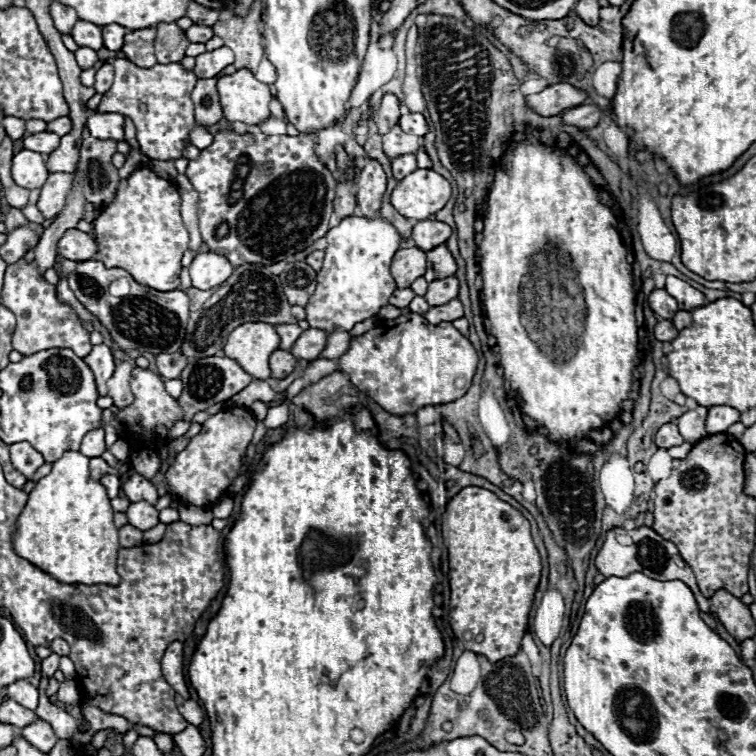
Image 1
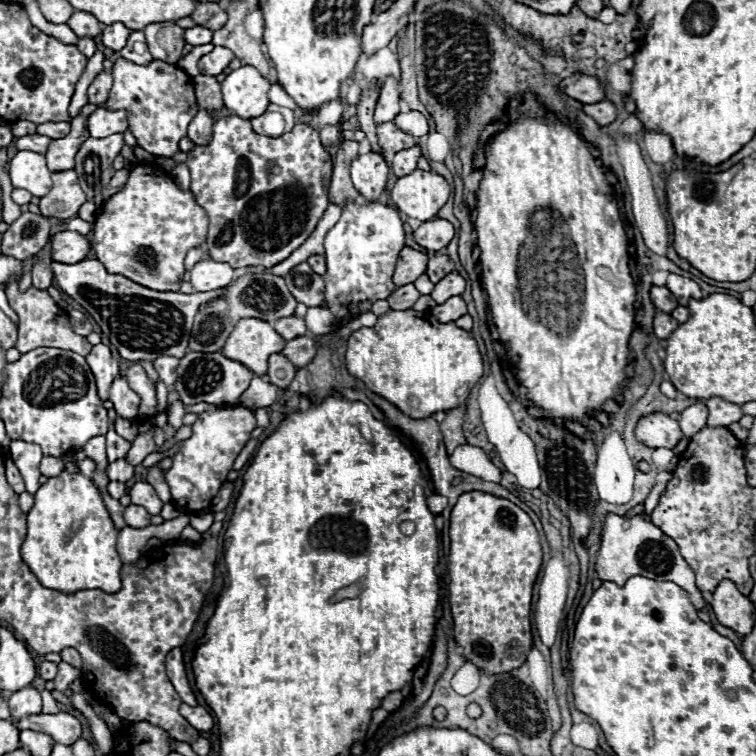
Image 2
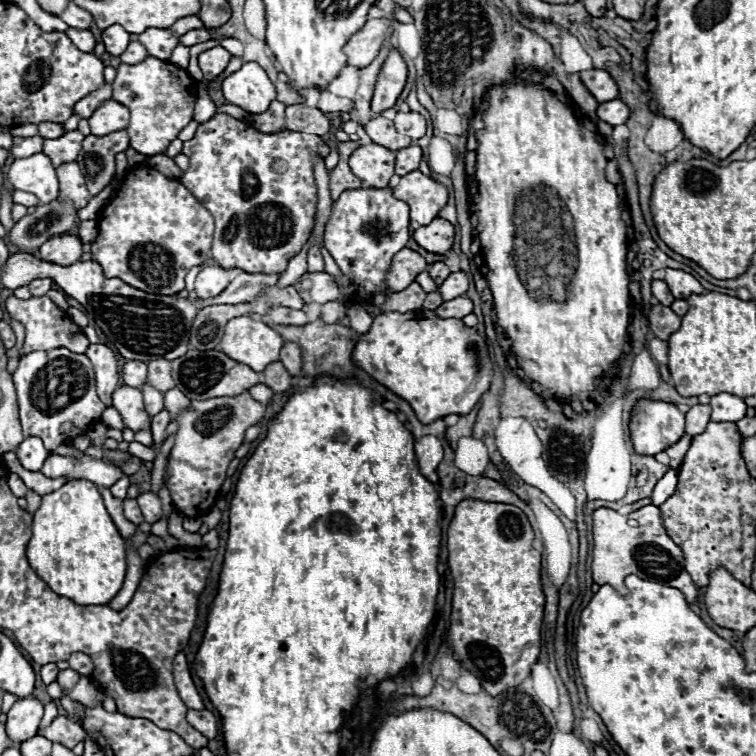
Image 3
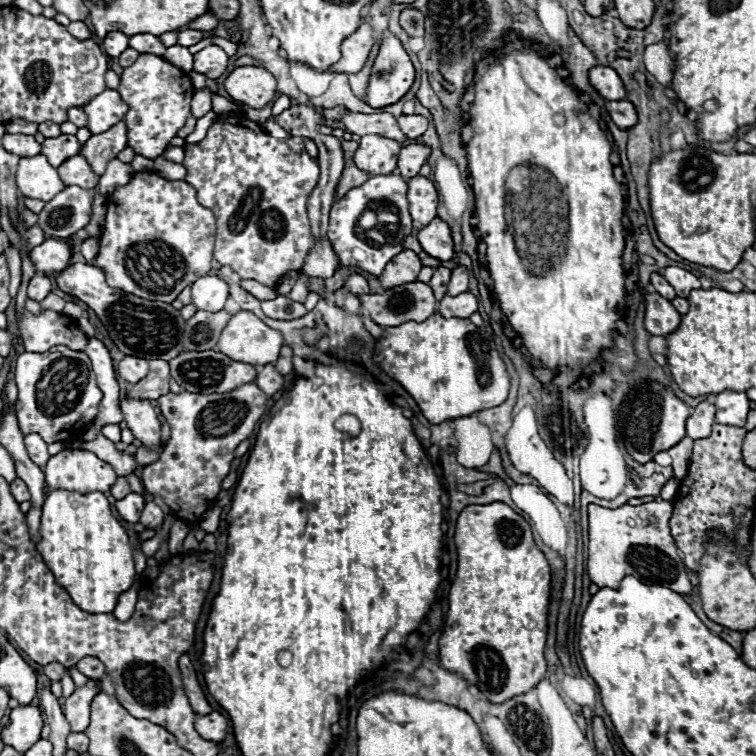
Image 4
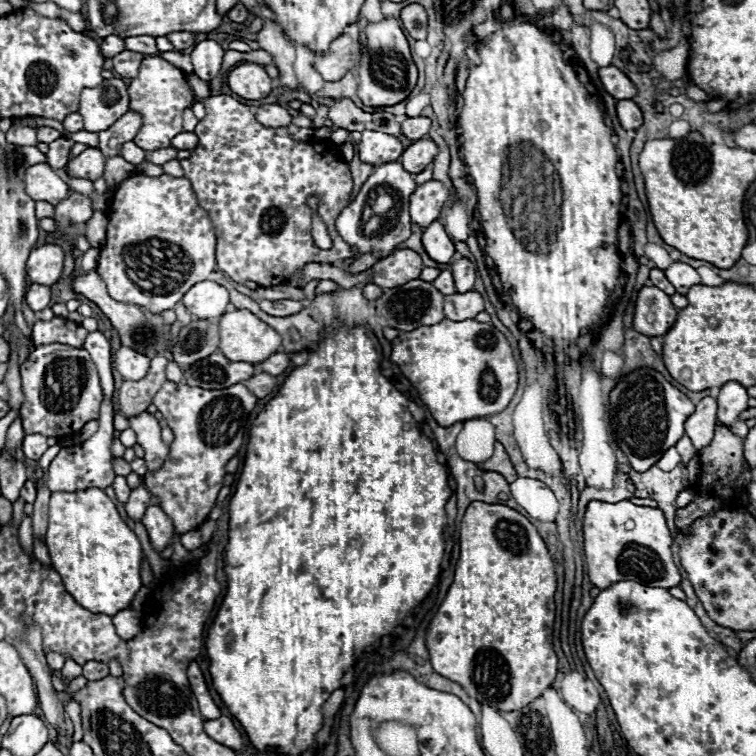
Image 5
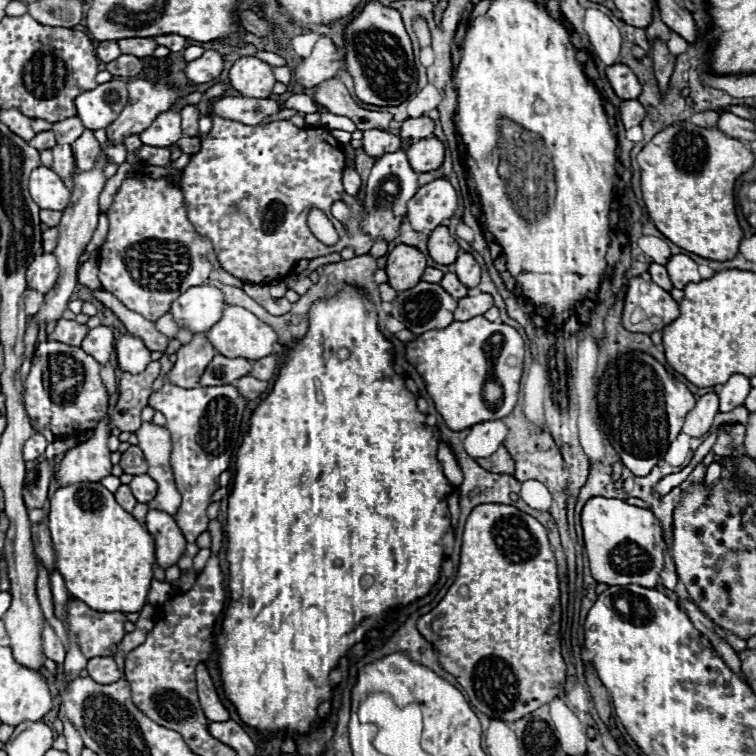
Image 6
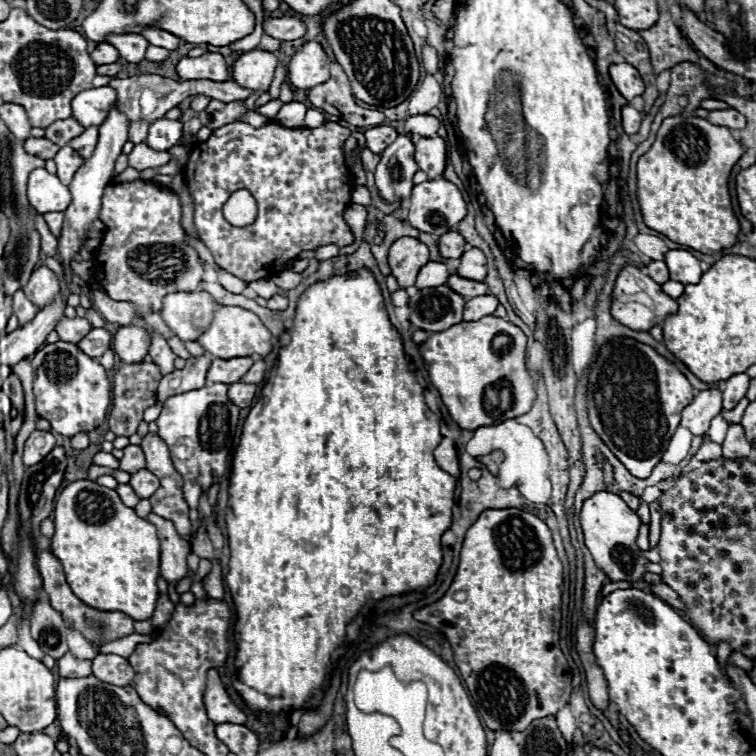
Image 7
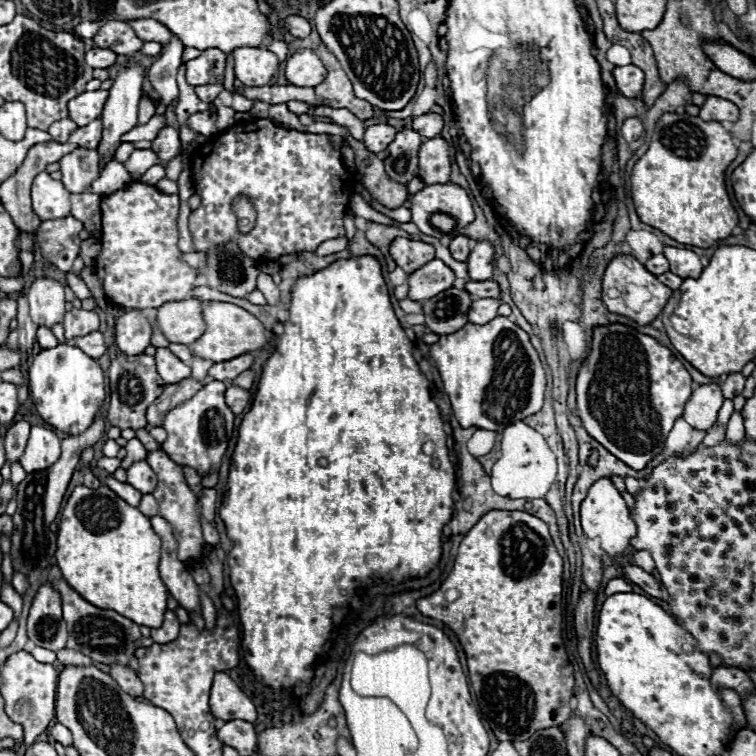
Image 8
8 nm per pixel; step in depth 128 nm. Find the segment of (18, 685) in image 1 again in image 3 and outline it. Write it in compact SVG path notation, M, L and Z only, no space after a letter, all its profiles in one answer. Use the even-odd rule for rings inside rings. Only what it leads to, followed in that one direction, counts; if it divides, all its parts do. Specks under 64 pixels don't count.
M34 696L18 698L8 712L8 722L6 722L8 736L16 744L20 744L22 740L28 740L30 736L36 734L40 720L42 720L42 702Z

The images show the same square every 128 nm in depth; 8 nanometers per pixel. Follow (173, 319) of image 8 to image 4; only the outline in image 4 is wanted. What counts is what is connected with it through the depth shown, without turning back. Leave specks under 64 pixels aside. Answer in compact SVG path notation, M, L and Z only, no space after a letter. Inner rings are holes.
M206 274L192 284L192 304L198 310L218 312L224 308L226 298L228 298L228 284L218 276Z

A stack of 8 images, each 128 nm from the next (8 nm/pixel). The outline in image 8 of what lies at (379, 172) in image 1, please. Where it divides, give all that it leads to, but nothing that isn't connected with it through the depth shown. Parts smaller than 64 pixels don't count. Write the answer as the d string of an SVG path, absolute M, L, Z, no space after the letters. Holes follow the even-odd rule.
M372 124L364 132L364 144L370 152L378 154L388 148L388 144L394 140L396 128L390 124Z

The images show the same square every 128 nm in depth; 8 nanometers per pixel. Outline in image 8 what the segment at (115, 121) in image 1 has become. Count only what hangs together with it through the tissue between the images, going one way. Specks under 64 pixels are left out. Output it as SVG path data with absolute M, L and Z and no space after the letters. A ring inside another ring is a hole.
M94 90L94 92L82 92L76 98L68 102L70 120L74 120L78 126L90 124L90 120L96 120L102 116L104 102L108 100L108 90Z

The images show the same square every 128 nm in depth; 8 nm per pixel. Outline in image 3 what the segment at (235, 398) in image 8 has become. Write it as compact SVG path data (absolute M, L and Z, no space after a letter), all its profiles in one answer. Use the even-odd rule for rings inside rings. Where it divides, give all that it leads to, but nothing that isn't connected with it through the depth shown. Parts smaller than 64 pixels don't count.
M272 362L264 370L264 384L270 386L274 392L288 390L290 388L290 380L292 380L292 376L286 372L282 362Z

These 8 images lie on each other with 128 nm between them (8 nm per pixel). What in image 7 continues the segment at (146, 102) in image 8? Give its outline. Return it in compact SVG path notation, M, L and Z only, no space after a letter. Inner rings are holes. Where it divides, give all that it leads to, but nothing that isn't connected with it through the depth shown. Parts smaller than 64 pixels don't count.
M132 122L130 124L130 132L128 132L128 140L134 142L134 144L140 144L146 140L146 134L148 134L148 122Z

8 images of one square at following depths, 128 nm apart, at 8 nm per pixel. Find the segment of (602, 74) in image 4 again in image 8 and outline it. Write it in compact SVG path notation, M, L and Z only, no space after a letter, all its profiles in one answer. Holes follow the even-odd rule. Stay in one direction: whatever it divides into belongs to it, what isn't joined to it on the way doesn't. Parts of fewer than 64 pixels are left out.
M632 64L628 66L616 66L614 68L614 80L616 80L616 86L618 90L624 94L624 96L630 96L630 98L636 98L642 94L642 86L644 86L644 72Z

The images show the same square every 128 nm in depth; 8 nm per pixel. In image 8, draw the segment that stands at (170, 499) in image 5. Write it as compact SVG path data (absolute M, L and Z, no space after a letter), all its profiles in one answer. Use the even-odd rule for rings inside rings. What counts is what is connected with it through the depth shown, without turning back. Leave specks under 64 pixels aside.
M212 380L208 382L200 392L196 392L192 398L184 400L176 408L172 408L162 422L162 428L166 430L166 442L162 444L162 450L180 466L188 466L196 470L202 478L218 472L222 464L222 456L228 448L228 438L234 428L234 414L224 402L226 384Z

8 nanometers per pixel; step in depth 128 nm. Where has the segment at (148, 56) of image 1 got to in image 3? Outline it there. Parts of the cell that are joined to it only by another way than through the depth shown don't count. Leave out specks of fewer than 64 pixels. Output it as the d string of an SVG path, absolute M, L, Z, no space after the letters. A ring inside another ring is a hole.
M132 40L120 58L122 58L124 64L138 64L138 62L142 62L146 56L148 56L146 48L144 48L142 44L138 44L138 40Z

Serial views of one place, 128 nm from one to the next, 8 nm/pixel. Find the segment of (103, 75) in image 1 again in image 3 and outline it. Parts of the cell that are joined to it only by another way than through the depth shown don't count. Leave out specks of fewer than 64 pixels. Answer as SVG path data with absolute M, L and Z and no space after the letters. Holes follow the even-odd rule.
M104 82L102 88L98 88L98 90L90 92L88 96L84 96L84 98L74 106L74 112L80 114L80 118L90 118L92 112L94 112L94 108L98 108L98 104L102 104L102 102L106 102L106 100L110 100L110 98L112 98L112 86L110 86L108 82Z

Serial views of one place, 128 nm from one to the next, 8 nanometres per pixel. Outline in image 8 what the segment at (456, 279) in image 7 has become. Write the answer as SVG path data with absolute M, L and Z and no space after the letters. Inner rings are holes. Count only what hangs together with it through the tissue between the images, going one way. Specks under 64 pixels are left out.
M484 280L484 282L466 282L464 290L472 296L472 298L500 298L500 290L498 284L492 280Z

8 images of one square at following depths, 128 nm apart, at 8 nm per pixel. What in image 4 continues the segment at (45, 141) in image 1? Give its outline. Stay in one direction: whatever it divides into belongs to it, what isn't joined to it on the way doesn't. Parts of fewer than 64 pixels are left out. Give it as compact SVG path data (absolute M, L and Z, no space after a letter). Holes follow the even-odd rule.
M6 134L2 138L2 144L8 152L14 152L22 158L26 156L36 156L40 152L40 144L34 140L34 136L24 136L24 134Z

